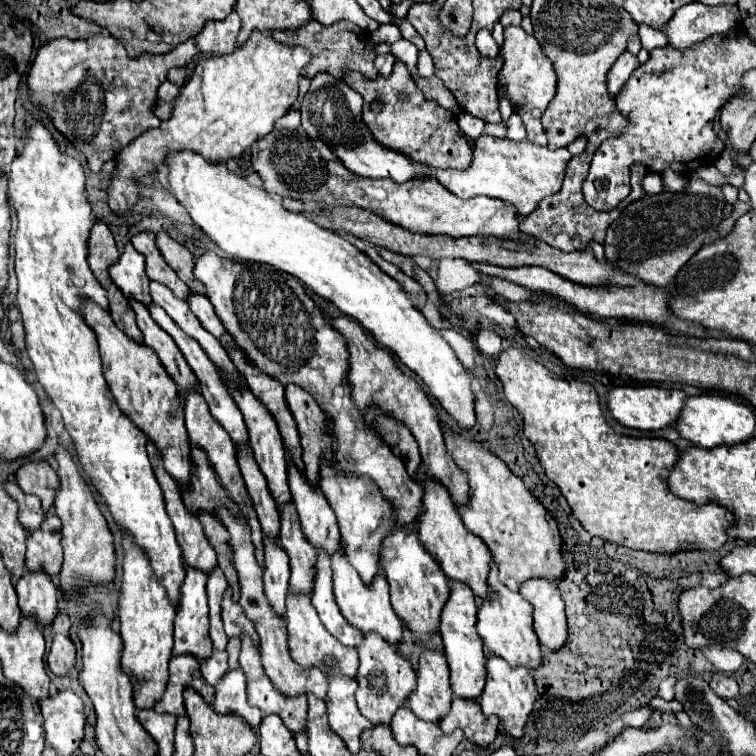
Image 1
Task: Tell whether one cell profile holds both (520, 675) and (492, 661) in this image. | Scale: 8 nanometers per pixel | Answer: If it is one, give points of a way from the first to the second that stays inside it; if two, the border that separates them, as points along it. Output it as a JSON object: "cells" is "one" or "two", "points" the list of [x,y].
{"cells":"one","points":[[513,677]]}

